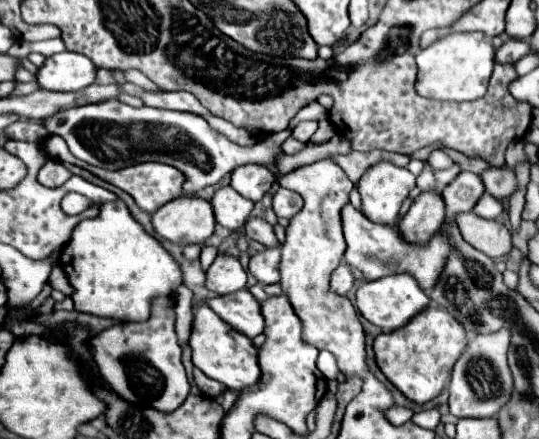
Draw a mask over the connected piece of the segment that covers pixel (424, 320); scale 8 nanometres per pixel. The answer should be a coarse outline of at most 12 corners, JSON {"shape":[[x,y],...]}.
{"shape":[[428,306],[374,340],[378,368],[408,400],[444,390],[466,348],[452,314]]}

